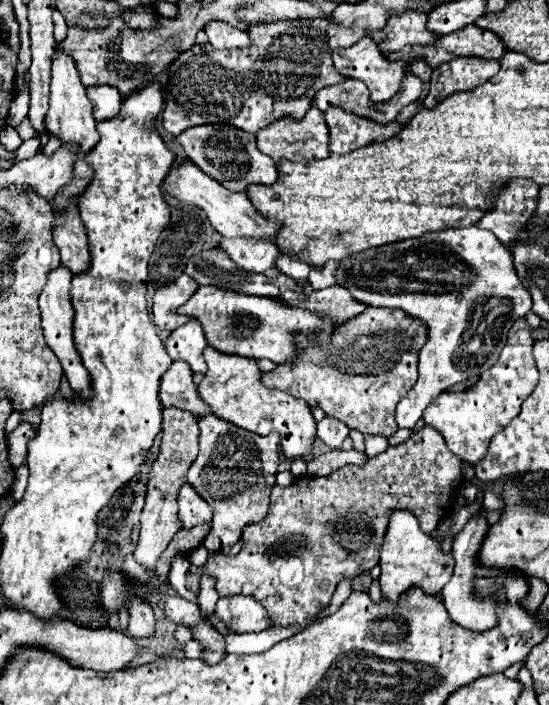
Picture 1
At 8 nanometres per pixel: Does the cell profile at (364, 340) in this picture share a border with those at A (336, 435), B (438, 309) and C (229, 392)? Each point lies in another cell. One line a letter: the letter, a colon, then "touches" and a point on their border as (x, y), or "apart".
A: touches (340, 420)
B: touches (418, 355)
C: touches (285, 391)

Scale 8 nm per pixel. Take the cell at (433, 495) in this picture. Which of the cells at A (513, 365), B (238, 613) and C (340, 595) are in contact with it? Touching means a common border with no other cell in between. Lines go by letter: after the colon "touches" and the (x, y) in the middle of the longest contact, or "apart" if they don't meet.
A: touches (444, 442)
B: touches (254, 600)
C: touches (336, 589)

